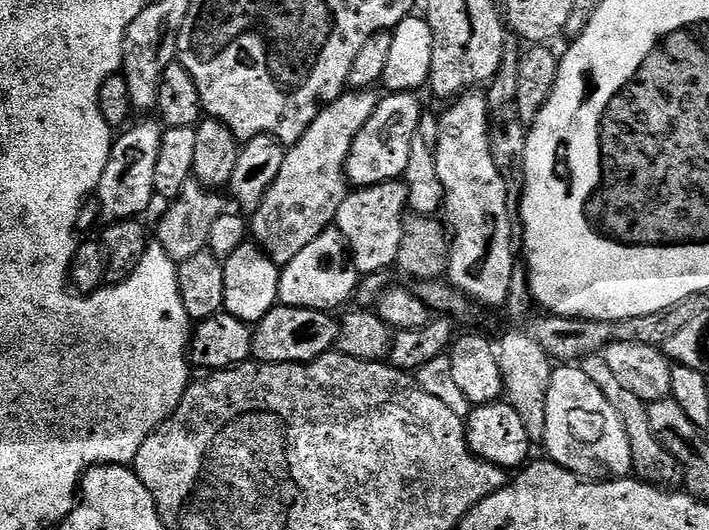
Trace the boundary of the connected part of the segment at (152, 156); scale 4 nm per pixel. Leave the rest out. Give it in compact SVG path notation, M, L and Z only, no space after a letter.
M152 118L141 119L144 120L141 124L133 123L113 139L112 156L106 162L106 170L102 170L102 178L94 193L94 200L100 203L100 212L108 222L143 217L150 200L156 195L154 166L158 166L162 128L155 119L152 119L153 121L148 119Z

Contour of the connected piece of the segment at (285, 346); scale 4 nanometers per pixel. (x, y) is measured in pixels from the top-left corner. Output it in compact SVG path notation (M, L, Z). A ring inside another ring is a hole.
M277 306L266 313L259 324L255 325L252 334L252 355L262 364L309 364L322 354L333 351L336 347L338 323L326 312L313 308L285 308Z

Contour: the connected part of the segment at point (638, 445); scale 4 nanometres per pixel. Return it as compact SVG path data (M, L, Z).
M602 354L587 356L585 360L579 361L578 367L586 374L586 378L590 378L590 382L594 382L594 386L598 386L598 390L602 390L602 398L606 398L610 406L614 406L626 430L626 438L630 438L630 458L635 479L653 484L655 488L679 489L684 482L684 471L682 466L678 466L678 458L666 451L662 442L658 442L654 429L650 427L649 405L642 402L642 398L637 398L631 390L623 388Z

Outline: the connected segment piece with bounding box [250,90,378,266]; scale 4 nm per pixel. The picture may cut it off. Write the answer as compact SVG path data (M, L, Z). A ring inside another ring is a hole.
M372 90L345 91L332 104L325 104L318 118L310 122L306 134L285 151L274 186L266 190L262 206L250 216L251 239L276 265L289 264L318 234L335 225L339 207L350 193L348 176L344 173L350 146L354 146L358 130L370 122L378 103L376 94Z

